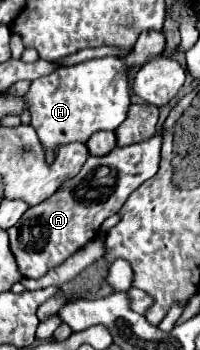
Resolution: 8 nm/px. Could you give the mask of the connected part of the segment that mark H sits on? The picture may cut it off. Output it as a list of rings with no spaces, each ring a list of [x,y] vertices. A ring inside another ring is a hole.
[[[103,57],[83,61],[73,67],[59,67],[55,69],[55,73],[39,77],[31,83],[27,101],[31,125],[35,127],[37,137],[43,143],[45,161],[51,163],[55,161],[55,153],[61,145],[73,141],[87,143],[93,133],[115,131],[127,119],[131,105],[129,67],[121,65],[119,57]]]

